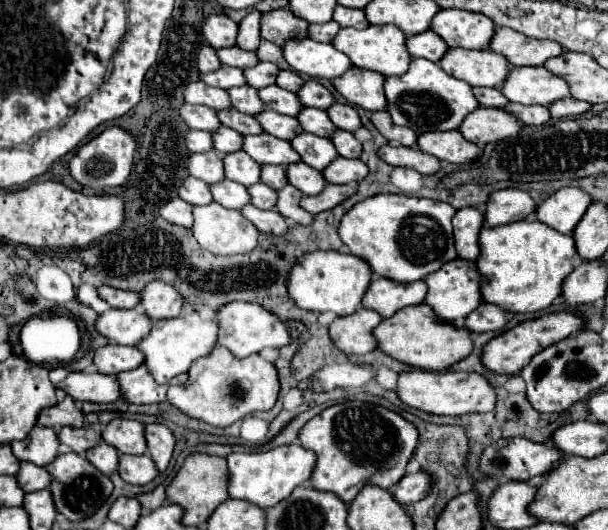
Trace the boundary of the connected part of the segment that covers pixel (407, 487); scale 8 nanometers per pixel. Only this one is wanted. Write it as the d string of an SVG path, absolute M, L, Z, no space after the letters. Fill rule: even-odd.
M425 472L403 476L401 482L393 490L395 502L399 502L405 508L405 506L425 498L425 494L429 492L429 482L431 482L431 478Z

